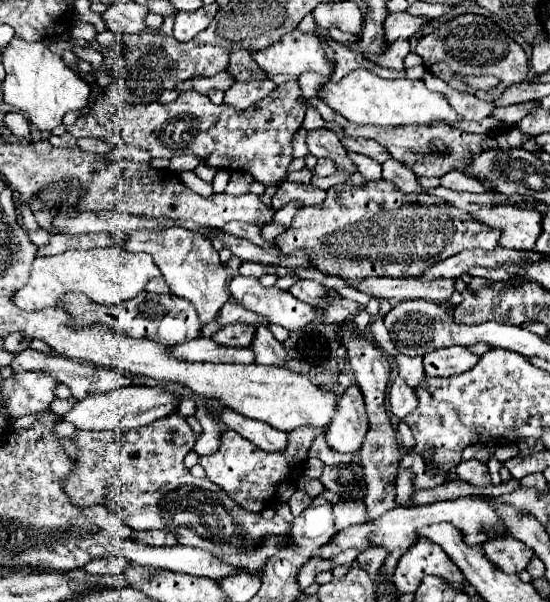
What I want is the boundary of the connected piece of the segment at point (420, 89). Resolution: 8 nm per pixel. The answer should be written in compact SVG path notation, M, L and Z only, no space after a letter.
M356 69L348 73L338 83L326 83L324 103L334 111L346 117L352 123L360 125L380 125L380 127L400 127L400 125L430 125L430 123L456 123L460 115L452 109L442 93L432 93L426 89L424 81L410 79L382 79L366 69Z

